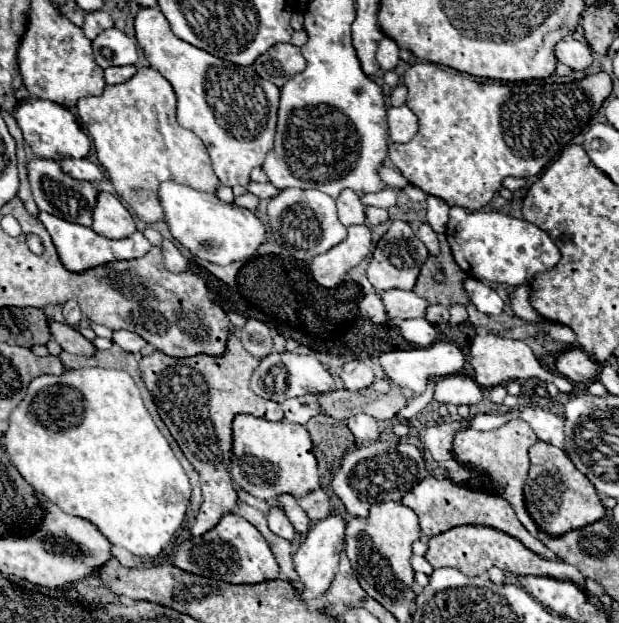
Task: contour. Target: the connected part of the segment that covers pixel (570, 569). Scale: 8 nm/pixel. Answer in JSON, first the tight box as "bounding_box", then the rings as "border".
{"bounding_box":[425,525,585,589],"border":[[[461,525],[445,533],[439,533],[429,539],[429,549],[425,553],[425,559],[433,567],[455,567],[465,575],[483,575],[489,567],[499,567],[513,575],[545,575],[545,577],[555,577],[555,579],[569,579],[585,589],[585,579],[573,565],[541,559],[533,551],[525,549],[517,539],[491,527],[483,529],[483,527],[473,527],[473,525]]]}

